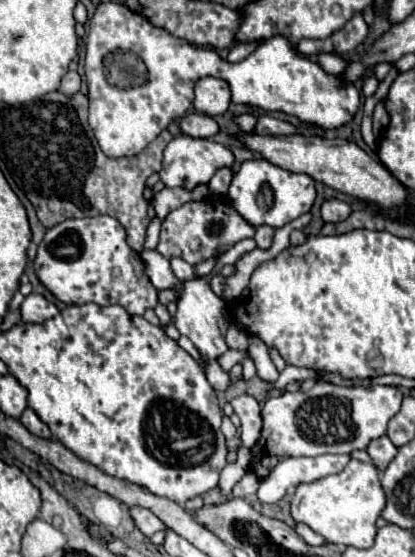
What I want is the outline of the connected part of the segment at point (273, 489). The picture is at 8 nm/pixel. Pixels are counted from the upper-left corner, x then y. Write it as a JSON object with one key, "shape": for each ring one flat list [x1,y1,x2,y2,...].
{"shape":[[321,454,315,458,285,458,275,464,275,470,261,480,257,498,265,504,279,502,287,492,303,482,315,482,323,476,337,474,349,462,349,454]]}

